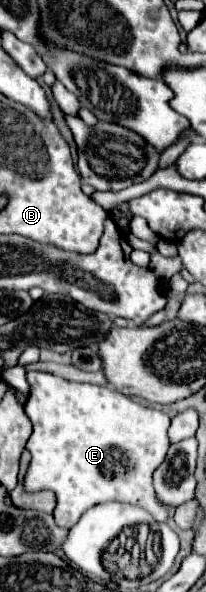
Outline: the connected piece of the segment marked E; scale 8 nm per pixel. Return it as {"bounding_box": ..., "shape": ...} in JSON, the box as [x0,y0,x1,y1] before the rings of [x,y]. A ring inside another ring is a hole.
{"bounding_box":[23,372,169,528],"shape":[[[27,372],[27,380],[31,384],[31,394],[25,402],[25,414],[33,424],[33,434],[29,436],[25,448],[31,452],[31,462],[23,480],[25,492],[39,492],[51,490],[57,496],[57,508],[53,512],[55,522],[63,528],[71,528],[83,512],[97,504],[105,502],[123,502],[123,504],[139,504],[157,522],[167,520],[167,510],[159,504],[151,476],[155,468],[165,460],[169,438],[169,416],[161,410],[141,406],[133,398],[127,398],[115,392],[109,386],[95,386],[95,384],[79,384],[65,380],[55,374],[47,372]],[[119,452],[123,456],[125,470],[119,470]]]}

